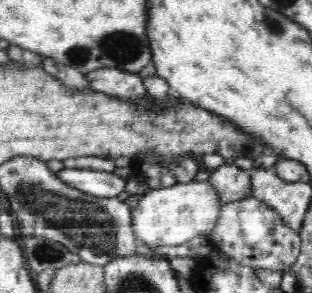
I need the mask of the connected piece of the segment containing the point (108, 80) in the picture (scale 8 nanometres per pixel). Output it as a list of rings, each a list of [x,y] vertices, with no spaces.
[[[104,67],[98,71],[85,74],[93,89],[99,89],[101,93],[115,95],[119,99],[139,99],[147,94],[144,80],[139,75],[125,73],[119,69]]]

